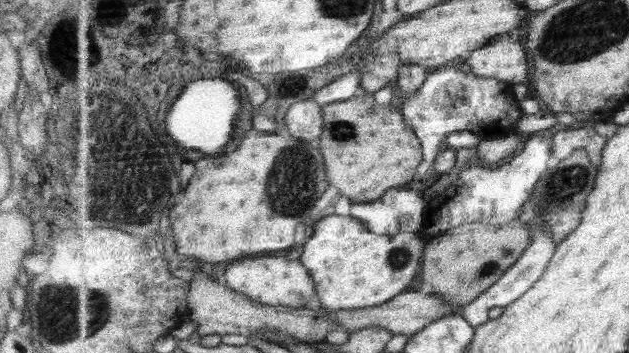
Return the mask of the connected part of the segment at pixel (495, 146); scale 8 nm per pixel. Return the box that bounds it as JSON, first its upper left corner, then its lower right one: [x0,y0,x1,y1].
[476,135,523,167]

